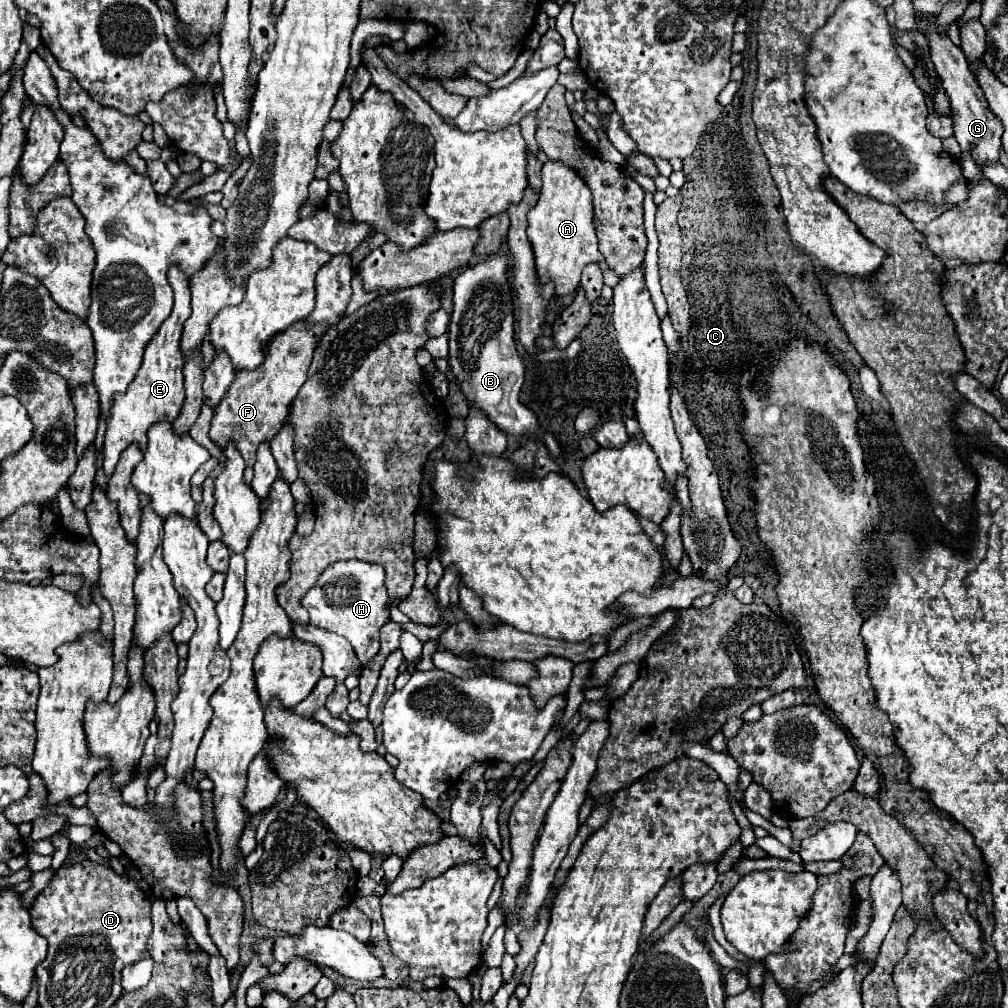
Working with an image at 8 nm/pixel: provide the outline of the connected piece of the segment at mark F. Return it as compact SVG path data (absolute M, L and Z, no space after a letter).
M305 320L289 326L289 330L277 334L269 342L265 362L253 372L235 372L235 382L229 386L227 396L215 408L211 420L209 438L219 447L224 448L230 440L241 452L247 466L255 464L255 452L261 442L271 440L281 428L289 406L297 396L299 388L307 380L315 344L327 326L309 326Z

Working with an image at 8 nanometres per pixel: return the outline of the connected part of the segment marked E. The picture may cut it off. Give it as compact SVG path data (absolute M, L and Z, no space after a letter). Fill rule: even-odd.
M175 266L169 270L169 284L175 292L173 312L161 324L159 332L153 336L153 342L147 344L141 370L135 376L135 380L129 384L127 392L115 396L111 416L107 420L105 446L103 446L103 470L107 476L111 476L115 472L119 456L129 444L135 442L145 452L149 426L153 426L157 422L173 422L179 416L181 406L183 406L185 392L183 392L183 372L181 370L183 370L185 360L181 356L179 340L181 340L181 332L183 332L183 322L191 314L191 306L189 306L191 290L189 290L189 282L185 280L185 274L179 272Z

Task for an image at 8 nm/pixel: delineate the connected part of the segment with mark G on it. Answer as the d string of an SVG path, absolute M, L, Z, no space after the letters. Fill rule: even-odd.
M933 18L933 26L927 30L927 38L929 38L929 46L931 46L931 60L937 68L941 84L951 102L951 120L953 120L955 138L961 146L961 152L971 154L973 162L979 168L983 168L989 162L999 162L1001 134L1003 134L1001 120L989 110L989 104L985 102L985 96L981 94L981 86L977 84L977 80L973 78L973 74L967 66L963 50L959 46L955 46L947 36L939 36L935 32L935 22L937 20Z

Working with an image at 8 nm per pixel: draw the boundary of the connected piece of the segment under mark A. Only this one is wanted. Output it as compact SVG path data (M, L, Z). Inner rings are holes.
M547 160L541 170L543 188L535 208L529 210L529 228L527 236L531 240L535 252L535 266L541 282L553 280L555 294L567 296L579 284L581 272L587 264L597 262L605 266L599 254L597 230L593 226L593 196L589 194L589 186L585 180L577 176L577 170L571 170L565 162Z

